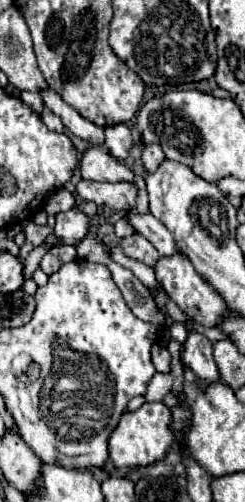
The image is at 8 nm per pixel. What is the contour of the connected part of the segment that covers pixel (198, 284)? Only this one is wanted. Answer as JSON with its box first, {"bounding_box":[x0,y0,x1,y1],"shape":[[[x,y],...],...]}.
{"bounding_box":[155,252,227,326],"shape":[[[175,252],[171,256],[161,256],[155,264],[155,276],[157,276],[157,282],[165,288],[167,296],[201,326],[217,326],[219,320],[223,318],[223,314],[227,314],[227,306],[225,306],[223,298],[219,296],[219,292],[215,292],[211,288],[211,284],[195,270],[191,260],[183,252]]]}

